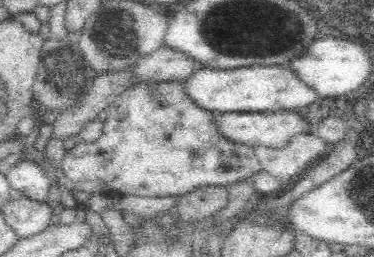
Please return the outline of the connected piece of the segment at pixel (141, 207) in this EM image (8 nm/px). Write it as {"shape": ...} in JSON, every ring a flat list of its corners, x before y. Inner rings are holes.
{"shape":[[113,194,112,199,116,210,129,210,144,219,162,210,175,209,178,201,176,196,145,197,131,194]]}

